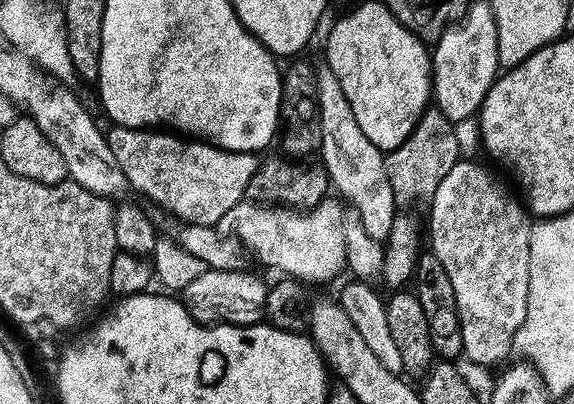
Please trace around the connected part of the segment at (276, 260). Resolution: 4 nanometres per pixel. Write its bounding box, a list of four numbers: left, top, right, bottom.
[218,196,348,284]

